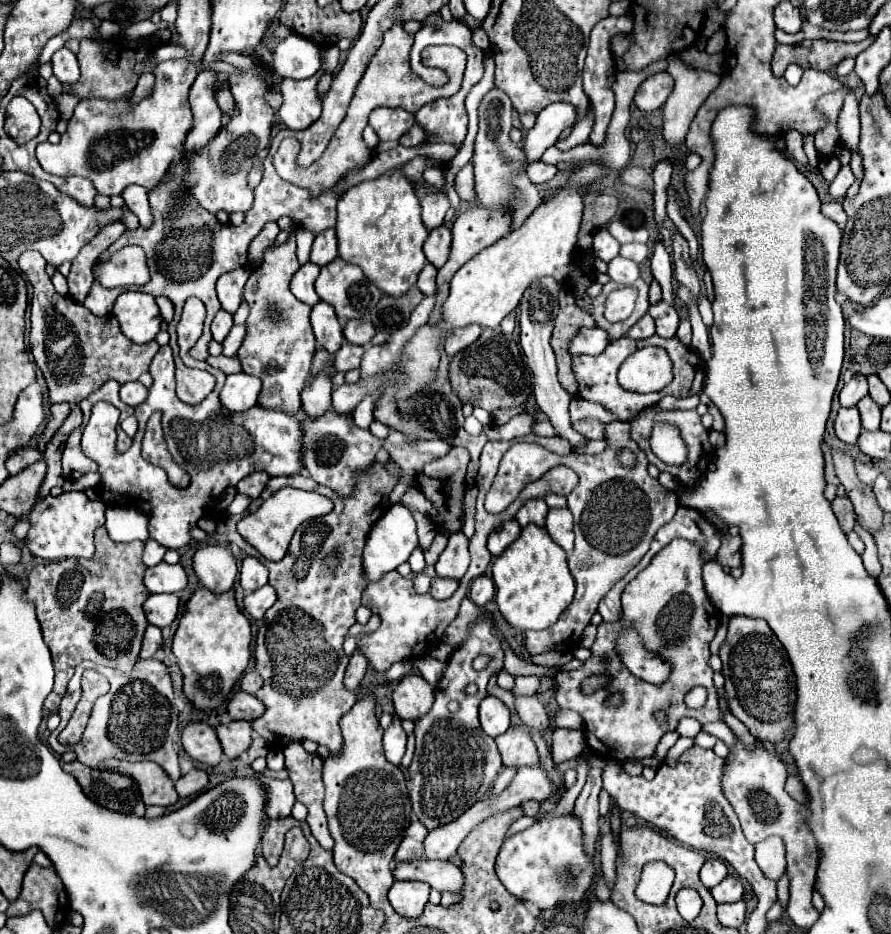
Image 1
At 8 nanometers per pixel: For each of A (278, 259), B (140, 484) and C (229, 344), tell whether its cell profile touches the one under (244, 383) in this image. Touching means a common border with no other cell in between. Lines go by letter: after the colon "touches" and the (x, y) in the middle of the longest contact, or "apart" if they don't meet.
A: touches (259, 380)
B: touches (231, 411)
C: apart

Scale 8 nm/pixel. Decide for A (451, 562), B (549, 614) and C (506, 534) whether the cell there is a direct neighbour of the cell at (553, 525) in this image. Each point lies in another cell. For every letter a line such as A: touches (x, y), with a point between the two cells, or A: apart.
A: apart
B: touches (554, 540)
C: apart

